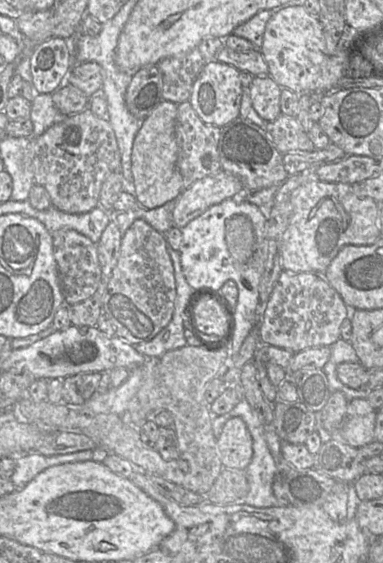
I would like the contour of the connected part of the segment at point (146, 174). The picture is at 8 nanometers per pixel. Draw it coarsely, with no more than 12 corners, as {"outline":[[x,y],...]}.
{"outline":[[177,105],[142,120],[131,172],[139,206],[177,199]]}

